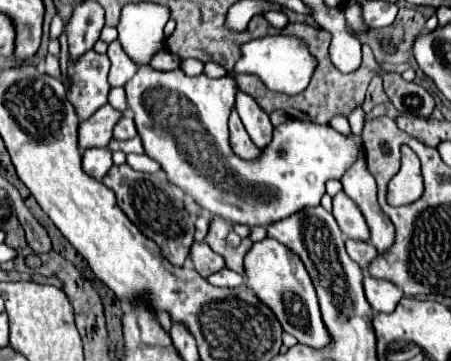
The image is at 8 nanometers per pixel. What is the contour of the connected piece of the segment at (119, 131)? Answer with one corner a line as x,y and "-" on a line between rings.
123,115
113,129
113,137
115,139
131,139
135,135
137,135
137,129
134,120
130,116

